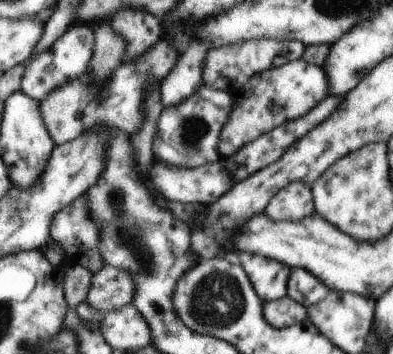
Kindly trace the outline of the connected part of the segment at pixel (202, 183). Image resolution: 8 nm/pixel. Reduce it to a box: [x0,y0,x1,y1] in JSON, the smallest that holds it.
[149,160,231,204]

